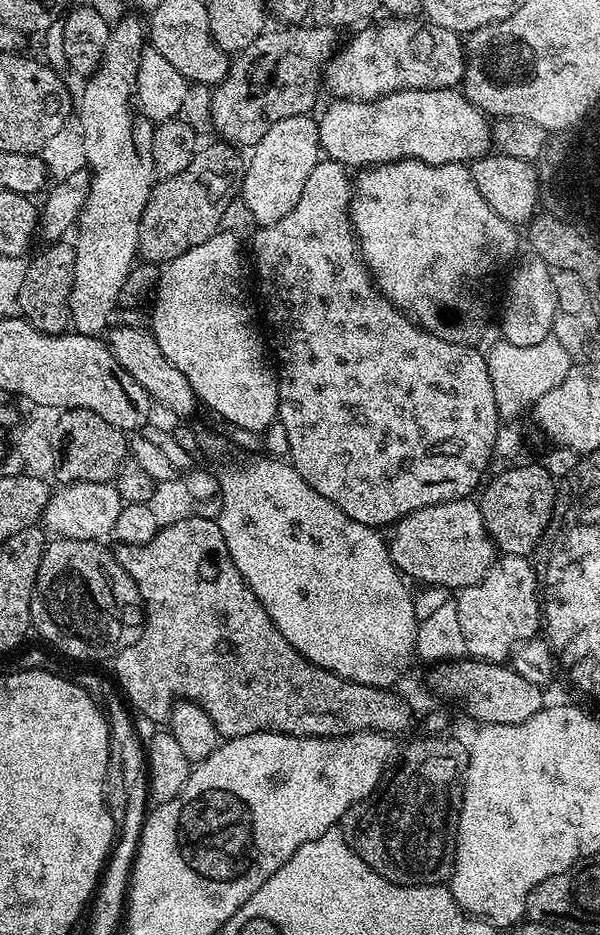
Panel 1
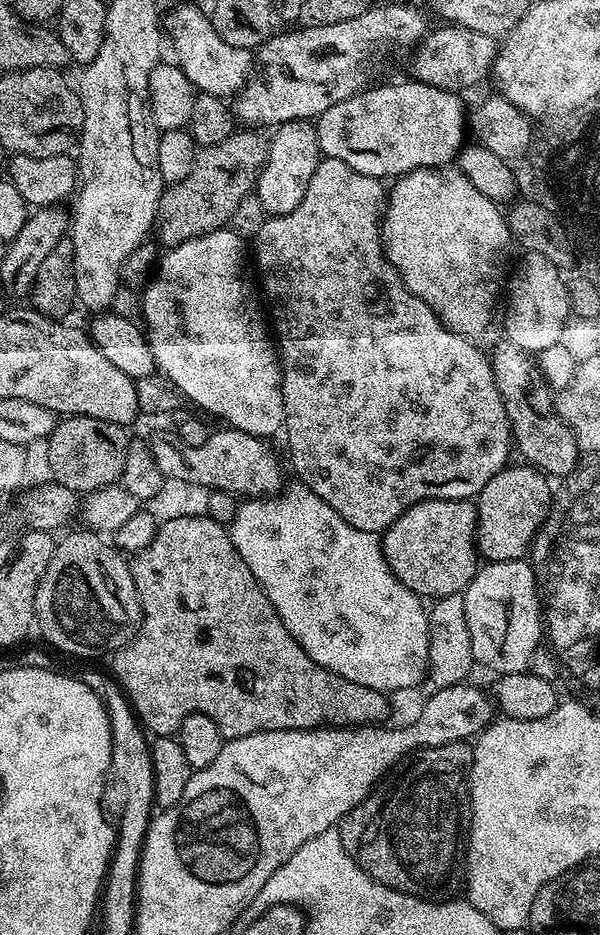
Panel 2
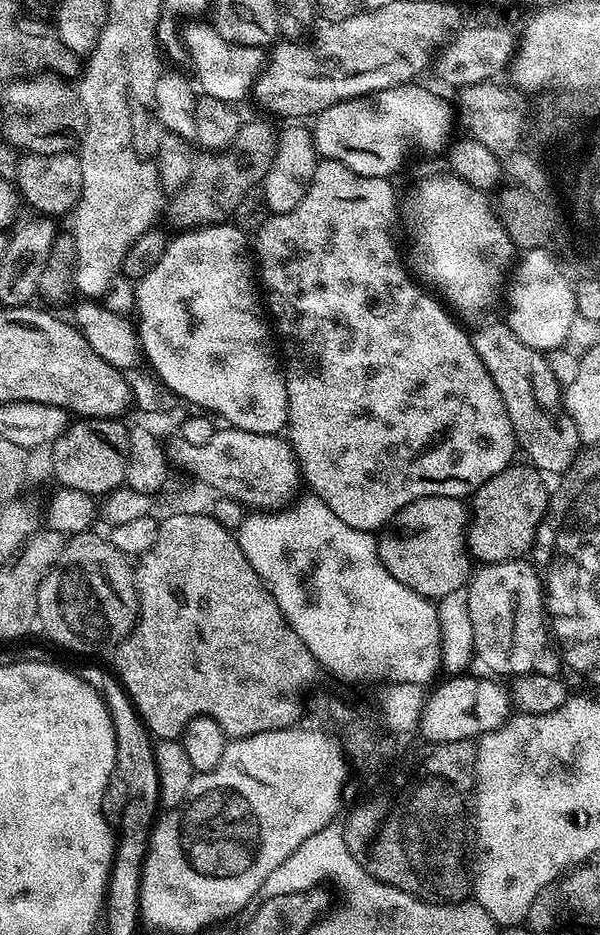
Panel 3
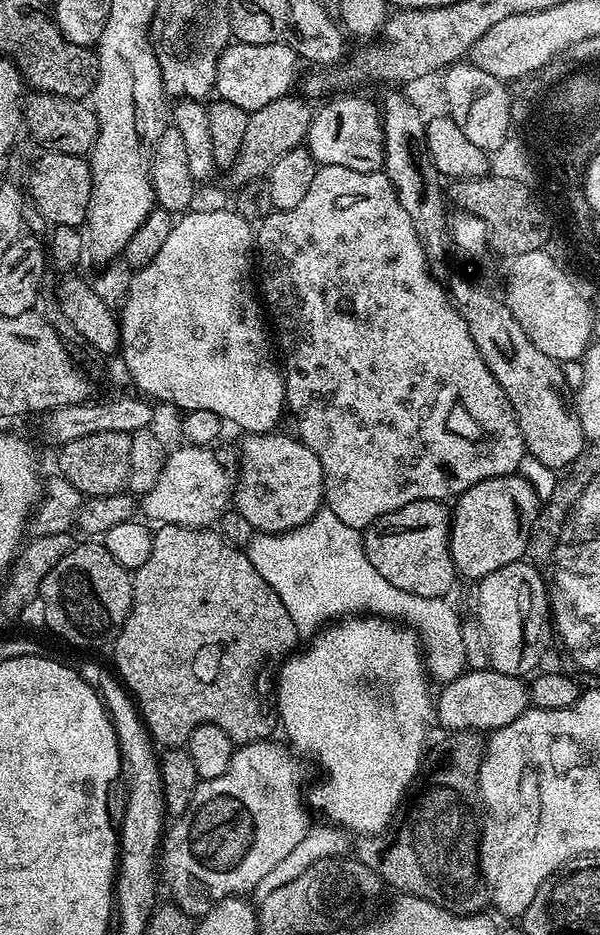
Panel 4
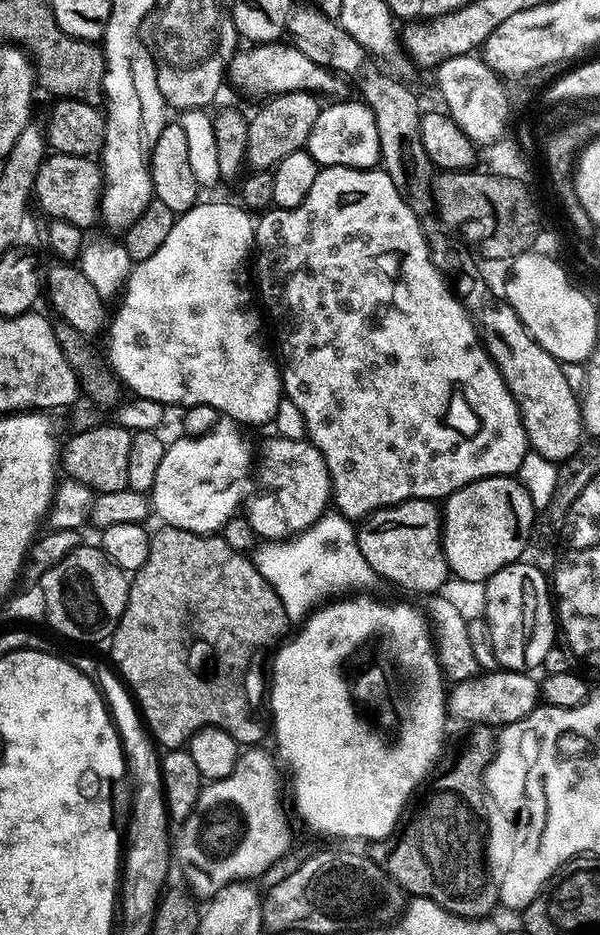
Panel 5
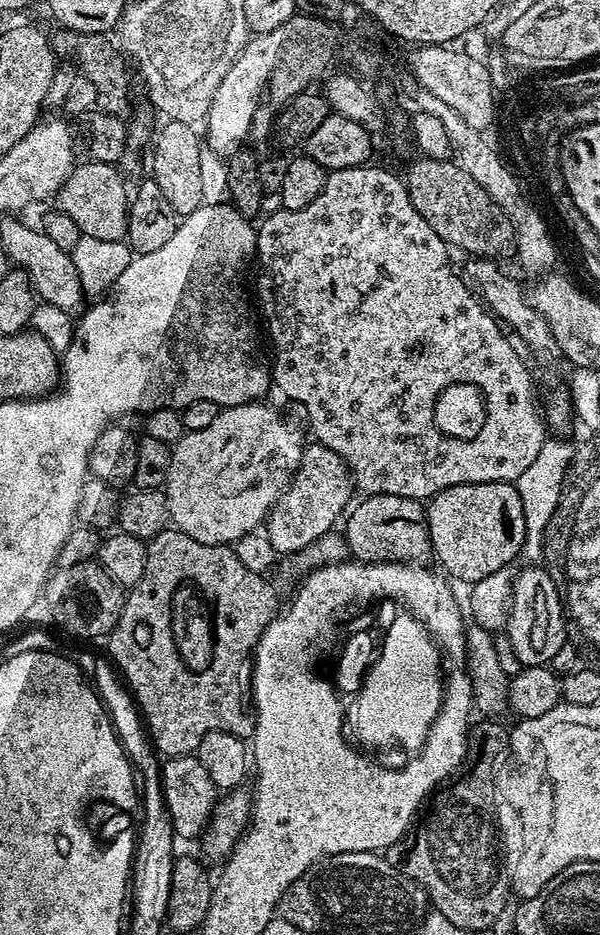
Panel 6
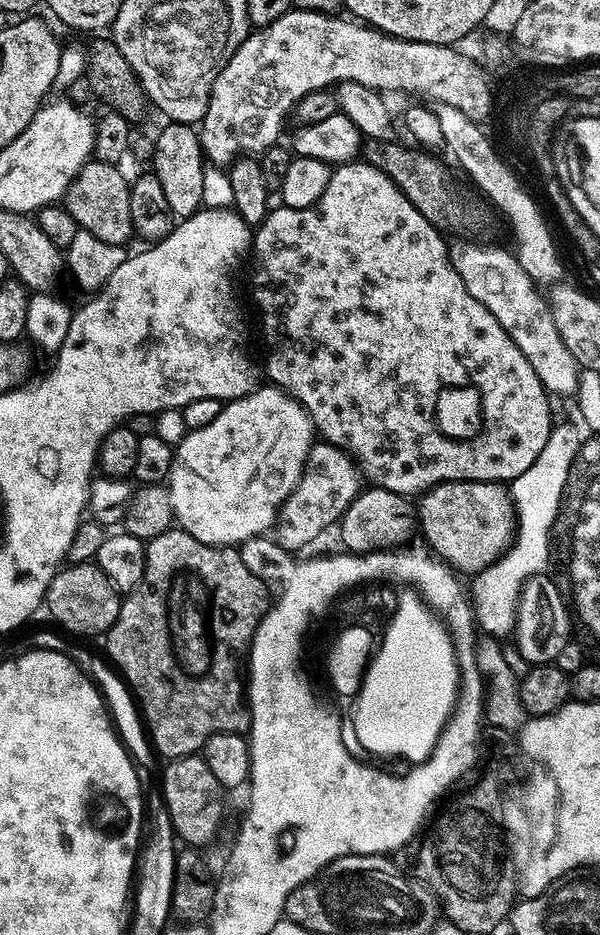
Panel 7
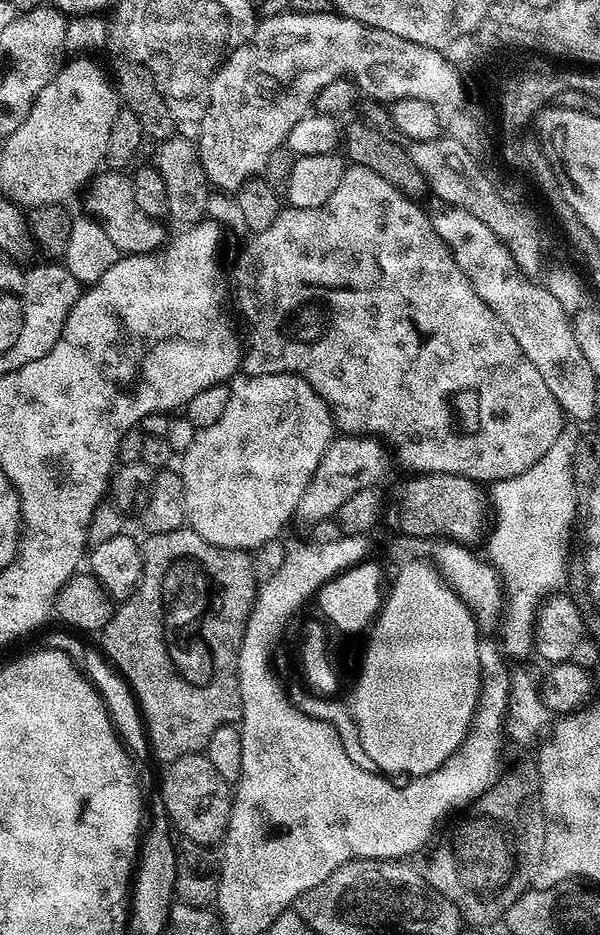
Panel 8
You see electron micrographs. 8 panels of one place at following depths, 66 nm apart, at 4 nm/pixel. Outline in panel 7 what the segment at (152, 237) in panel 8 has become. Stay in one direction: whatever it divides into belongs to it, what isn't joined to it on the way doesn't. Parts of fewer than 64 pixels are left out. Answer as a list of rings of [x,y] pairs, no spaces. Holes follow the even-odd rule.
[[[95,158],[82,166],[82,170],[74,178],[62,197],[63,207],[67,208],[70,218],[74,218],[77,229],[84,229],[104,243],[127,245],[128,239],[133,239],[132,215],[130,214],[130,180],[120,173],[115,164],[107,164]]]

